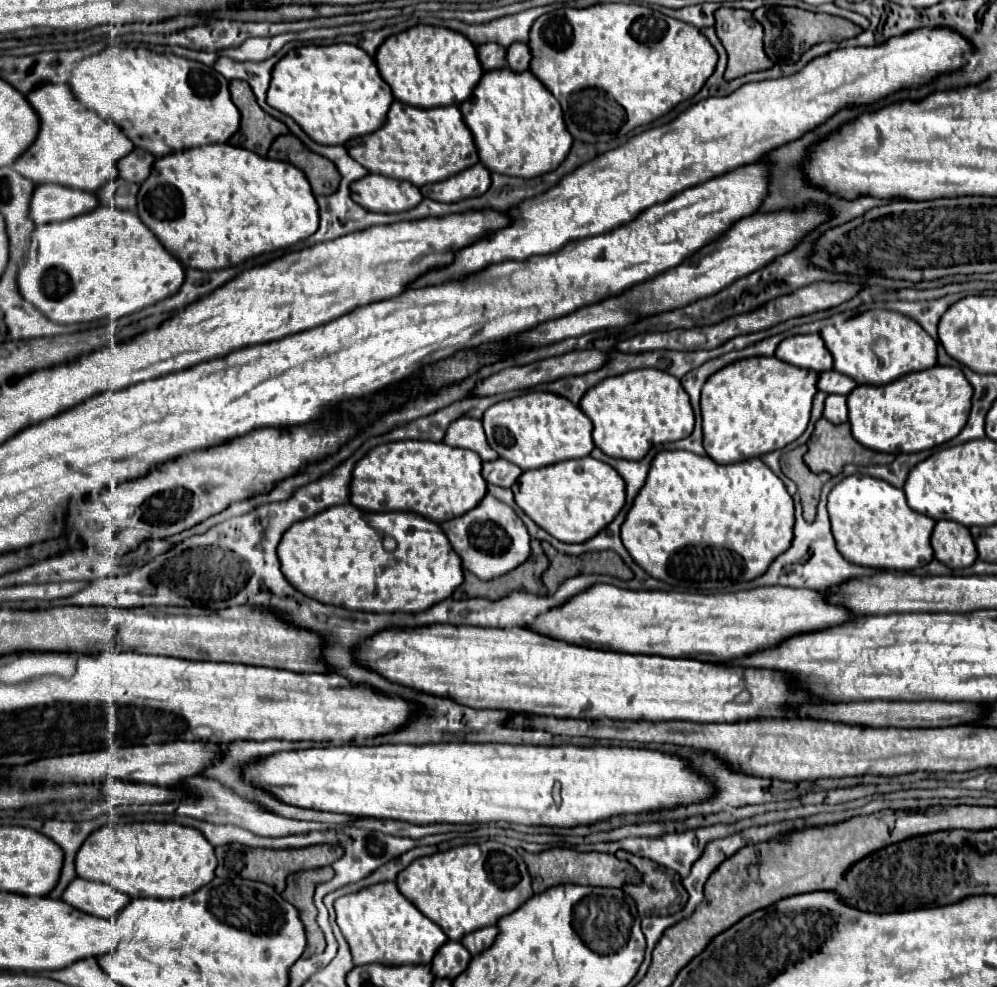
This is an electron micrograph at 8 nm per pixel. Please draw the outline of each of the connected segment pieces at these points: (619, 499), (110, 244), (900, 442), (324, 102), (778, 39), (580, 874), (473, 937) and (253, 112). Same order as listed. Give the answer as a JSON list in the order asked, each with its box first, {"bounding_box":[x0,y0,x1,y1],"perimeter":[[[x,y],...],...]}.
[{"bounding_box":[511,456,625,542],"perimeter":[[[591,456],[527,470],[511,486],[517,506],[561,542],[585,542],[605,528],[625,504],[625,482],[609,464]]]},{"bounding_box":[17,206,183,324],"perimeter":[[[97,206],[89,214],[81,214],[73,220],[37,226],[31,234],[31,244],[21,260],[17,276],[23,298],[57,324],[91,322],[99,318],[119,320],[121,316],[139,312],[167,296],[173,296],[181,288],[183,280],[183,264],[159,242],[141,218],[131,210],[117,210],[115,206]]]},{"bounding_box":[847,366,973,454],"perimeter":[[[933,366],[925,372],[905,374],[885,386],[873,386],[873,384],[857,386],[847,396],[849,424],[851,424],[851,430],[853,430],[853,436],[857,438],[857,442],[861,442],[865,448],[871,448],[877,452],[913,454],[913,452],[921,452],[921,450],[931,450],[935,446],[949,442],[963,430],[969,410],[971,410],[971,396],[973,396],[973,390],[959,368]]]},{"bounding_box":[267,44,393,144],"perimeter":[[[331,44],[331,46],[301,46],[285,54],[273,70],[273,86],[269,86],[267,102],[279,112],[291,116],[317,144],[345,144],[355,136],[375,132],[385,124],[389,106],[393,102],[389,84],[383,82],[375,58],[353,44]]]},{"bounding_box":[753,6,863,64],"perimeter":[[[763,6],[763,8],[757,8],[753,12],[753,16],[765,30],[765,54],[769,54],[769,58],[775,64],[795,64],[799,60],[799,46],[801,46],[801,54],[803,54],[819,42],[841,42],[847,38],[855,38],[857,34],[863,32],[863,28],[859,28],[857,24],[853,24],[845,18],[831,16],[831,14],[815,14],[815,12],[799,10],[799,8]]]},{"bounding_box":[519,848,639,894],"perimeter":[[[519,848],[519,854],[523,856],[527,870],[533,878],[533,890],[535,894],[541,894],[557,884],[585,884],[585,886],[615,886],[621,888],[625,882],[639,882],[639,872],[625,860],[619,860],[615,854],[605,852],[577,852],[571,848],[551,848],[539,854],[531,854],[523,848]]]},{"bounding_box":[461,926,499,956],"perimeter":[[[487,926],[487,928],[475,930],[475,932],[467,934],[465,938],[461,938],[461,944],[469,950],[469,954],[471,954],[471,956],[475,956],[475,954],[479,954],[479,952],[487,950],[487,948],[493,944],[493,940],[495,940],[497,932],[499,932],[499,930],[497,930],[497,926]]]},{"bounding_box":[231,80,289,156],"perimeter":[[[233,80],[231,86],[231,98],[235,102],[235,106],[241,112],[241,126],[237,130],[237,142],[243,148],[249,148],[251,152],[265,156],[271,142],[281,136],[287,134],[289,128],[275,120],[273,116],[269,116],[267,112],[261,110],[261,106],[257,104],[257,98],[253,94],[253,90],[249,90],[247,82],[241,80]]]}]

